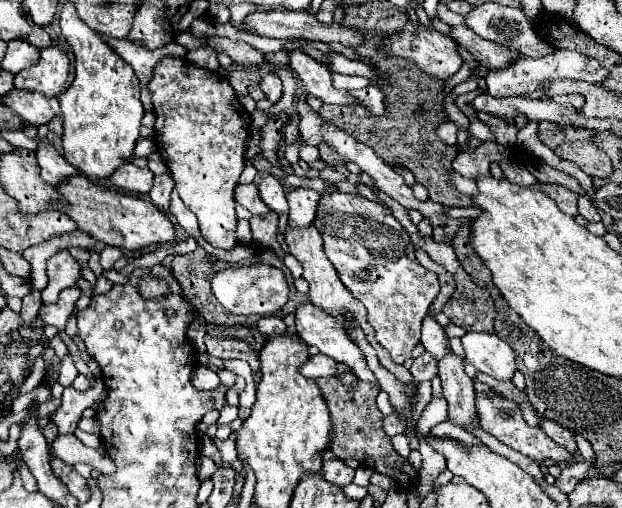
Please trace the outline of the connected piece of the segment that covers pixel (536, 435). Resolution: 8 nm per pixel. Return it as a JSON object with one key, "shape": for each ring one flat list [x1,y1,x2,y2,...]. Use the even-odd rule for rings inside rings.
{"shape":[[476,395,476,409,478,409,478,417,480,417,482,429,486,433,494,435,504,445,512,447,514,451,518,451,518,453,522,453,522,455,538,461,538,463,542,463,544,459,552,459,556,463,572,459,572,453,568,453,564,447,560,447,558,443,554,443,540,427,528,427,526,421,522,419,518,407,512,401,504,399,502,395,492,395,492,397,488,397,488,395]]}

